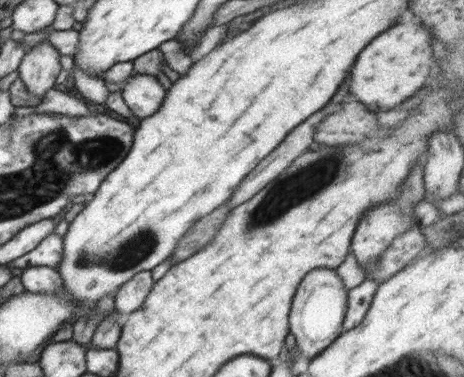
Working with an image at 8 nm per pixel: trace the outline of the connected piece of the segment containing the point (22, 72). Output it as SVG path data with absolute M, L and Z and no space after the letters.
M49 41L38 43L22 57L18 76L30 96L35 99L43 97L55 85L56 77L62 69L60 57L58 50Z

